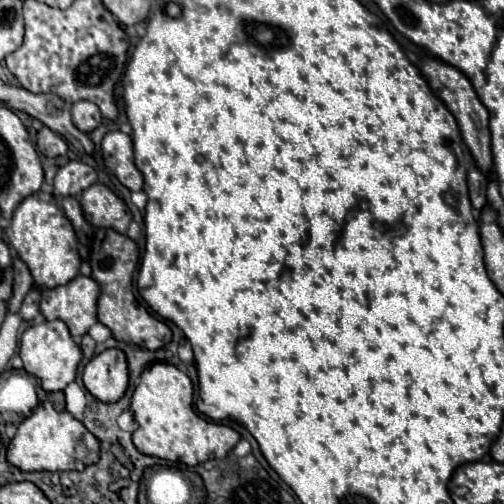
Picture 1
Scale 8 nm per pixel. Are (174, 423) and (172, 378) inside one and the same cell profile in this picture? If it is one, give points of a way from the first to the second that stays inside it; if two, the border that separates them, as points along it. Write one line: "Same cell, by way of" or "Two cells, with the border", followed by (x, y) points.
Same cell, by way of (173, 418)

